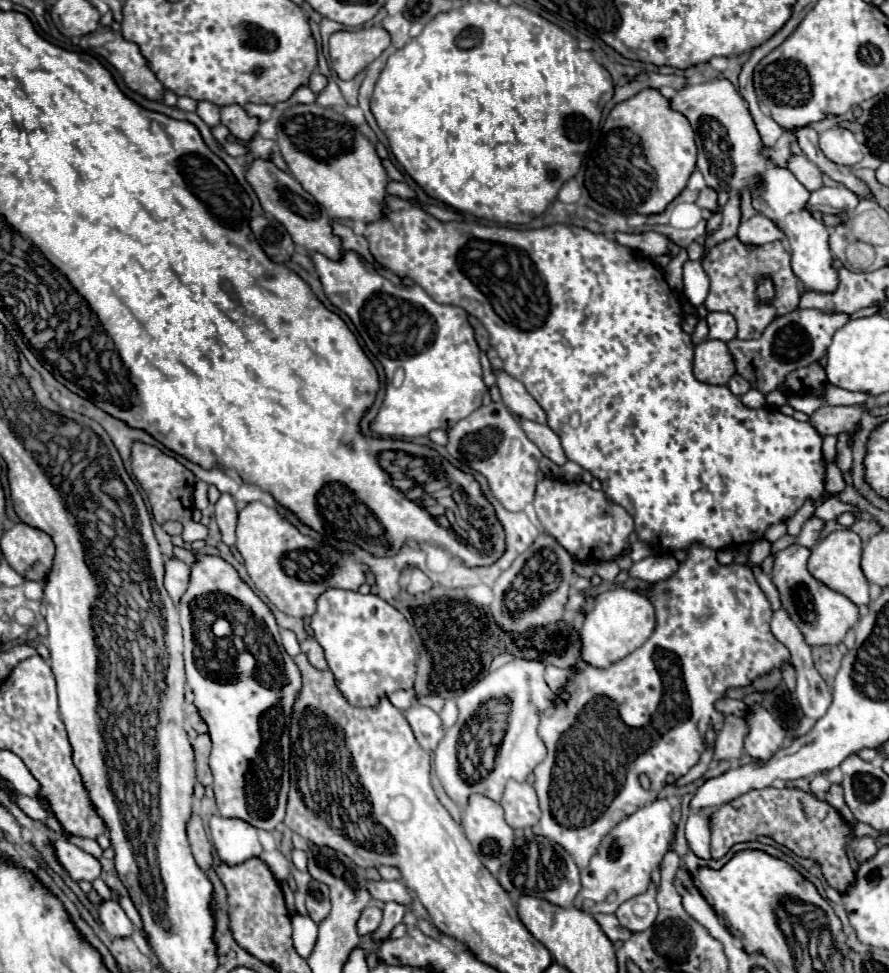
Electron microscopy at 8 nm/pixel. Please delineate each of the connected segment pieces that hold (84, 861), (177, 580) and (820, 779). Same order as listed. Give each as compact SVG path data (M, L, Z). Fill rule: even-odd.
M52 836L52 846L54 846L54 854L58 862L70 874L72 880L92 882L98 878L100 862L94 856L82 852L74 844L70 844L64 836Z
M168 558L166 560L166 580L164 586L170 594L170 598L178 604L182 592L188 586L188 576L190 576L190 566L178 558Z
M816 774L812 780L810 780L810 790L812 790L812 794L826 794L828 790L830 790L830 782L826 780L826 776L822 776L822 774Z

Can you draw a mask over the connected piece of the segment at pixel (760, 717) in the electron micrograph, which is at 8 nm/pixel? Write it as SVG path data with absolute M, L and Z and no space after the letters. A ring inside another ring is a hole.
M762 706L752 708L752 712L748 714L748 724L750 724L750 734L746 736L744 742L746 754L766 762L768 758L772 758L772 754L776 754L776 750L782 748L786 732Z

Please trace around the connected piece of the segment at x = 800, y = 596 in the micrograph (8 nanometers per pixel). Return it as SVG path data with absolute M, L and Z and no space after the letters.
M792 544L784 550L780 550L776 554L772 582L776 584L776 588L780 592L782 606L788 610L790 618L798 624L798 628L802 630L802 634L810 646L840 644L844 640L844 634L850 628L854 628L854 624L858 622L860 608L852 600L830 590L822 582L814 580L812 574L806 570L808 556L810 556L810 550L804 546L798 546L798 544Z

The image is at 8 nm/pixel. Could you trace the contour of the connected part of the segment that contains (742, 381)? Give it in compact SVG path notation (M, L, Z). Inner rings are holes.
M734 374L732 380L728 382L728 388L730 388L732 394L742 396L742 394L746 394L752 386L748 386L748 380L746 380L746 378L740 378L740 374Z

